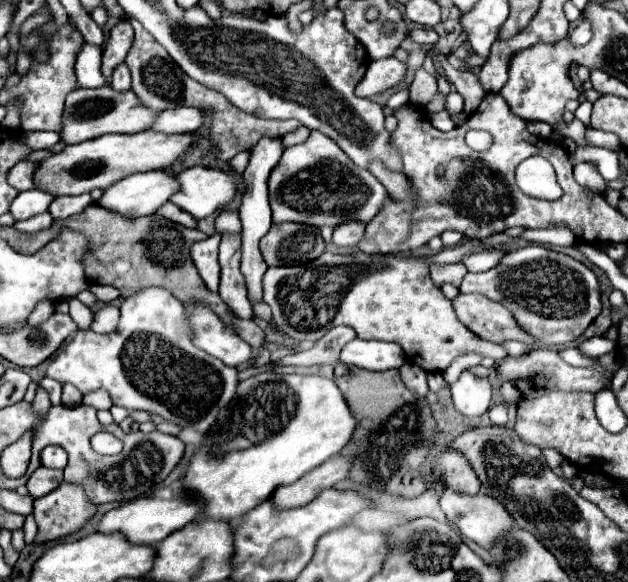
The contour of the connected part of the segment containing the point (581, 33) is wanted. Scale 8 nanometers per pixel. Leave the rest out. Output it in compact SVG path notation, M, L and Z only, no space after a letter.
M582 20L582 22L578 24L578 28L574 28L574 32L572 32L568 38L572 40L572 44L576 44L576 46L584 46L584 44L592 38L592 30L590 30L588 20Z

